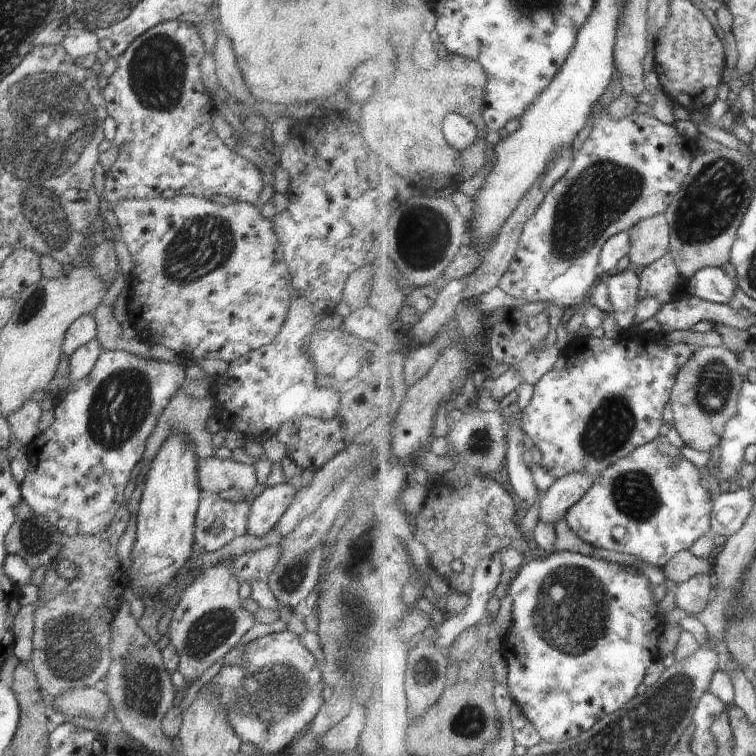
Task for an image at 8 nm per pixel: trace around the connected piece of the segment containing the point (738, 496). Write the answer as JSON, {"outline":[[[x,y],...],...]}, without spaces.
{"outline":[[[733,487],[715,498],[712,522],[715,535],[734,536],[748,522],[755,505],[755,494],[748,489]]]}

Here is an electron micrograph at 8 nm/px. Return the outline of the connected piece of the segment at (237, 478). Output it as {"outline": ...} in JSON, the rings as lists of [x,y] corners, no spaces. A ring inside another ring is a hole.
{"outline":[[[197,457],[198,484],[202,491],[220,494],[222,491],[237,488],[251,500],[259,491],[256,471],[253,465],[237,463],[234,459]]]}

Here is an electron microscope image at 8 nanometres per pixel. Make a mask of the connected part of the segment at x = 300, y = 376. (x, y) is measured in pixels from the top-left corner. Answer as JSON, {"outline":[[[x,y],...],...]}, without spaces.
{"outline":[[[292,293],[287,317],[278,336],[266,346],[242,355],[234,362],[229,363],[225,373],[212,378],[208,384],[208,391],[215,400],[215,415],[225,427],[240,431],[245,434],[248,441],[264,441],[272,436],[281,424],[288,419],[301,416],[311,416],[321,419],[331,419],[338,416],[340,394],[334,387],[322,388],[318,386],[317,367],[303,351],[305,340],[314,333],[315,324],[320,317],[313,312],[308,299],[297,293]]]}

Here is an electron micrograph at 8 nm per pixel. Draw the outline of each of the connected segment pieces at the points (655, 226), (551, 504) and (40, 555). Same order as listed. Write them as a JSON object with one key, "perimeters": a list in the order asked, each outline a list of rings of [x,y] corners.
{"perimeters":[[[[666,213],[644,219],[630,231],[633,266],[646,268],[671,250],[671,224]]],[[[572,473],[557,479],[542,498],[541,522],[556,524],[567,520],[568,513],[594,488],[597,478],[588,473]]],[[[22,500],[10,530],[5,534],[7,554],[20,556],[33,569],[40,568],[51,564],[59,554],[60,535],[46,518],[38,516]]]]}

